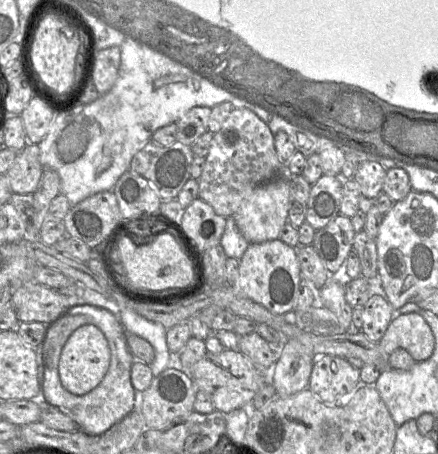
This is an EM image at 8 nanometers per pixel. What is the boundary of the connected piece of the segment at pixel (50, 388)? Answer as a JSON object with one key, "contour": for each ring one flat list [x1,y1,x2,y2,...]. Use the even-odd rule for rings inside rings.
{"contour":[[87,303,73,306,66,311,65,315,48,325,42,348,44,369,40,400,44,404,55,406,69,415,78,425,78,430,93,436,101,435,136,407,136,390,131,382,131,367,134,357,127,345,126,331,115,312],[86,324,94,324,103,332,108,341,111,359,109,369,100,384,89,393,79,396,68,392,62,386,58,365,61,351,69,336,77,328]]}

